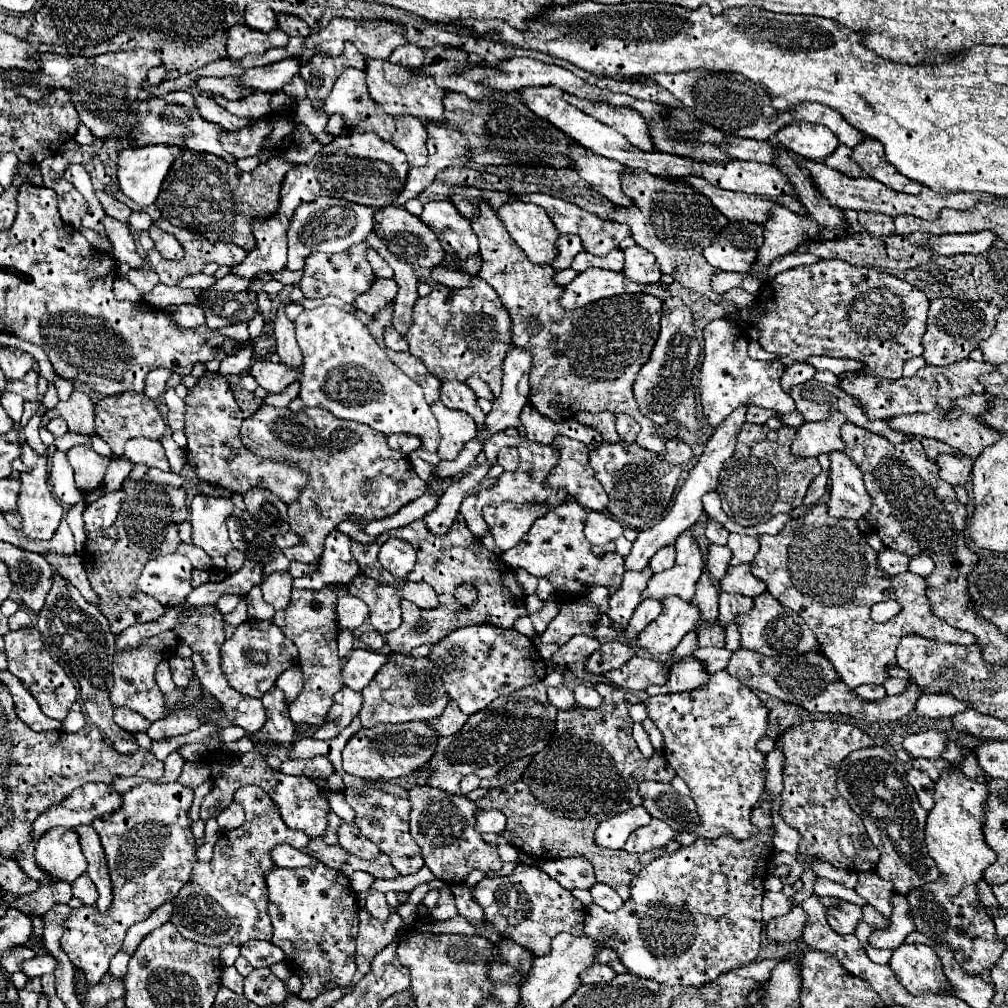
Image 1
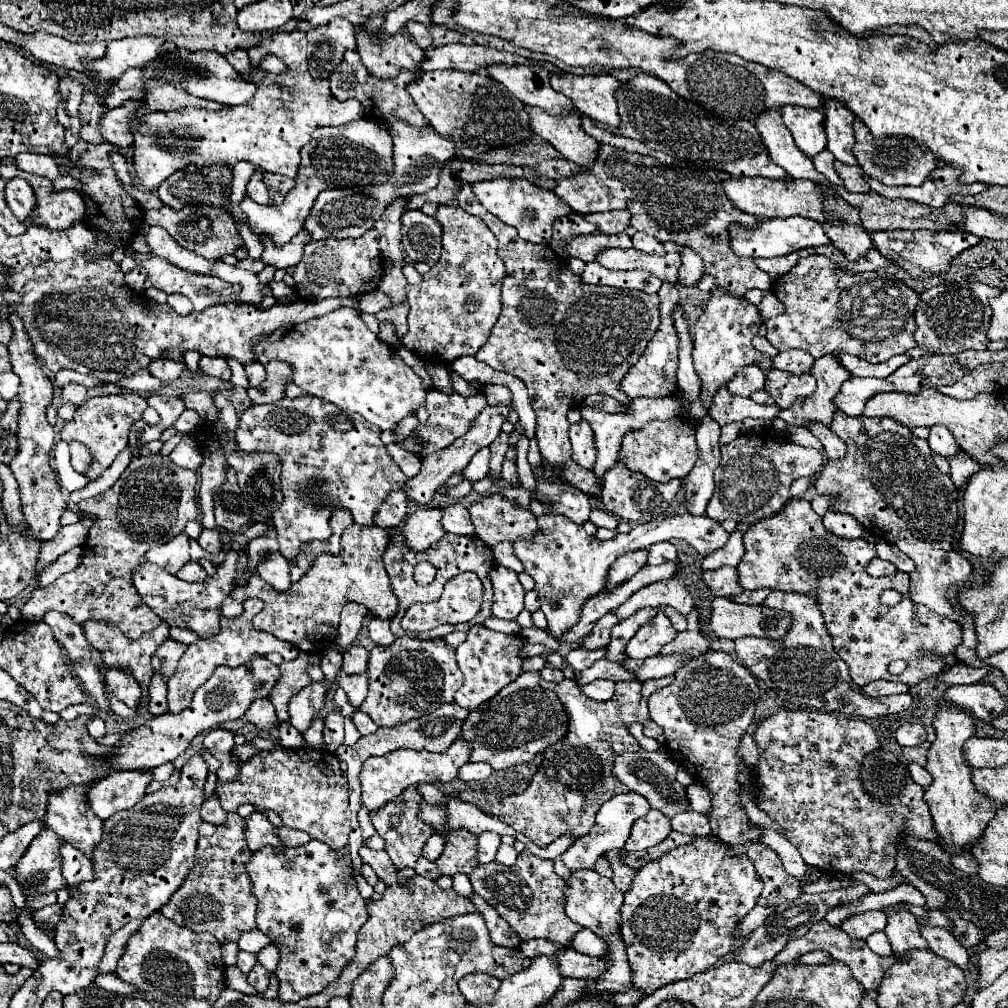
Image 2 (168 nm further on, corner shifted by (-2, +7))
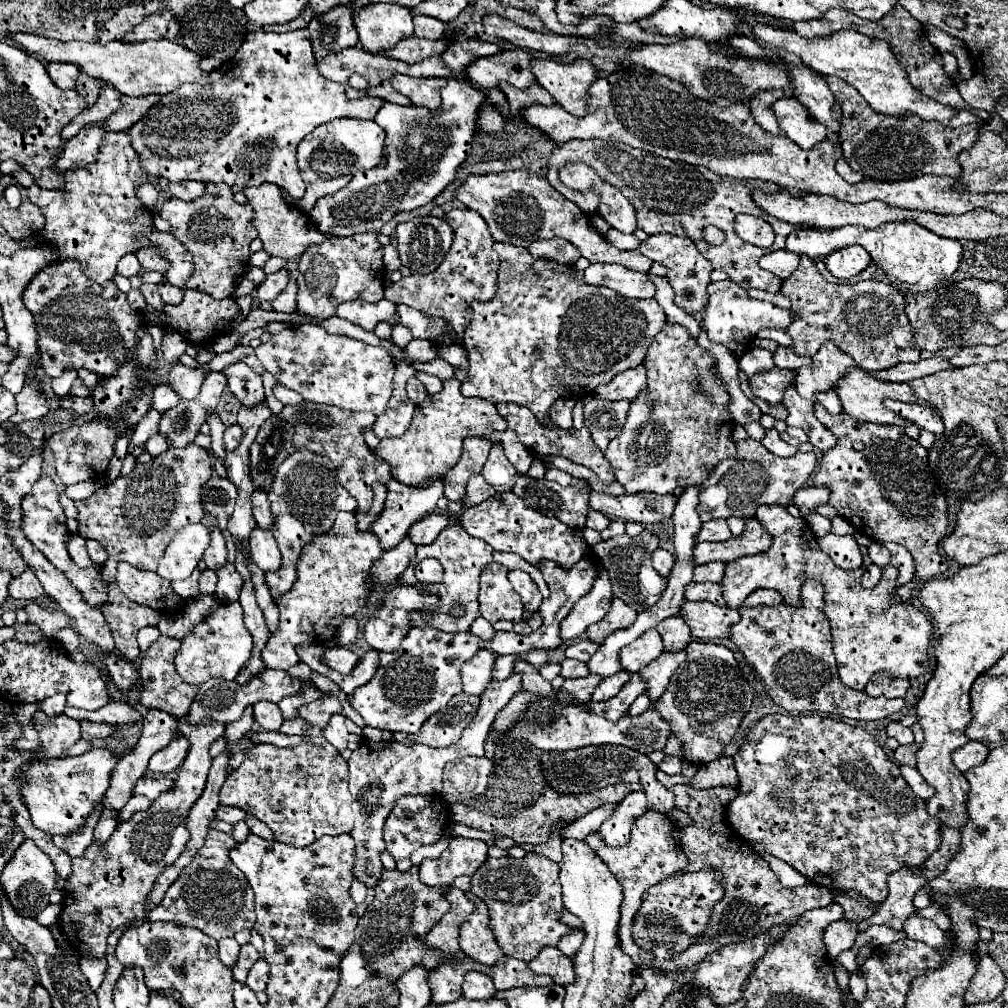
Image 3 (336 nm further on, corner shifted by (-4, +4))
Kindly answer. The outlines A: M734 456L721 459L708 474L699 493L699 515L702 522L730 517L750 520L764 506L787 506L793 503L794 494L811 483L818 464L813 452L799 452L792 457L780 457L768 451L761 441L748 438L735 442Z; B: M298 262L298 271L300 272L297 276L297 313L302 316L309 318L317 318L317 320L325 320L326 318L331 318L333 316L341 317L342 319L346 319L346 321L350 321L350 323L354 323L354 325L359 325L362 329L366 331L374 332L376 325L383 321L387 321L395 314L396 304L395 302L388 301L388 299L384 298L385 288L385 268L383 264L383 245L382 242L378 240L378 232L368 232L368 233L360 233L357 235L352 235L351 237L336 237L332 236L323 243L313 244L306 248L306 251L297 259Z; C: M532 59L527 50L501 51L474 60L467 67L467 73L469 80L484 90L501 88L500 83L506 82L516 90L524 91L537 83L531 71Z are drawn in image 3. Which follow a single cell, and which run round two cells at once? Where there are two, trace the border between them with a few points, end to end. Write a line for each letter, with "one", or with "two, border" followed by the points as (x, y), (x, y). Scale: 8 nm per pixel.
A: one
B: two, border (383, 298), (374, 301), (362, 299), (346, 300), (334, 309), (335, 315)
C: one

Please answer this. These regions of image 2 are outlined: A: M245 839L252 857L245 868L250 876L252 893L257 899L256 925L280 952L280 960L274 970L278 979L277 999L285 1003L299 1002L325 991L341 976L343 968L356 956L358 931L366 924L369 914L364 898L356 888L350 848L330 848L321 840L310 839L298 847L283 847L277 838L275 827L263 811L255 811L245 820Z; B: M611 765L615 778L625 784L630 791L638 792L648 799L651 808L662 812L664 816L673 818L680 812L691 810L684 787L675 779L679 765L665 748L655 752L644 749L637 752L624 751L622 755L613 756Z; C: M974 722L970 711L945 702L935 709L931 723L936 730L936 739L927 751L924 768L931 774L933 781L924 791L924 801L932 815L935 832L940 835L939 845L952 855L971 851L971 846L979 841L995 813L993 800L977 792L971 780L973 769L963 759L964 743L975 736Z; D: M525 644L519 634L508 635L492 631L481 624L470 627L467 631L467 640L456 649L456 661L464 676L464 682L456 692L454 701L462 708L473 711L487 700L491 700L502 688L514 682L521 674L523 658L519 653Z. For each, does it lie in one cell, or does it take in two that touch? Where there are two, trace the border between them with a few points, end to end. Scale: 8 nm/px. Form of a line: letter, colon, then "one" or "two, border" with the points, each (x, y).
A: two, border (282, 847), (262, 846), (252, 853)
B: one
C: one
D: one

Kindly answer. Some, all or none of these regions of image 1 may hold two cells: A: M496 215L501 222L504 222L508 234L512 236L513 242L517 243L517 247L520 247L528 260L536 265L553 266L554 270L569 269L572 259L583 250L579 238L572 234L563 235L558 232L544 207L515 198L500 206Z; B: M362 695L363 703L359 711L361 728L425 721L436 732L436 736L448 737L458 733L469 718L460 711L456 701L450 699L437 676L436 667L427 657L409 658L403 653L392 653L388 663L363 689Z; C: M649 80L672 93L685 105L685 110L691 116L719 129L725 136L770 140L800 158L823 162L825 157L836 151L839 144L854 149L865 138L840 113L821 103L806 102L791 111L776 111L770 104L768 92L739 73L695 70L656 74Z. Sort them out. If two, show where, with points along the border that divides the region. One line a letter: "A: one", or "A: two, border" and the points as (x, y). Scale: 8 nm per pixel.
A: two, border (561, 234), (557, 241), (558, 256), (553, 265)
B: two, border (450, 699), (438, 716), (424, 720)
C: two, border (776, 141), (775, 135), (786, 125), (795, 121), (823, 124), (836, 137), (839, 143)

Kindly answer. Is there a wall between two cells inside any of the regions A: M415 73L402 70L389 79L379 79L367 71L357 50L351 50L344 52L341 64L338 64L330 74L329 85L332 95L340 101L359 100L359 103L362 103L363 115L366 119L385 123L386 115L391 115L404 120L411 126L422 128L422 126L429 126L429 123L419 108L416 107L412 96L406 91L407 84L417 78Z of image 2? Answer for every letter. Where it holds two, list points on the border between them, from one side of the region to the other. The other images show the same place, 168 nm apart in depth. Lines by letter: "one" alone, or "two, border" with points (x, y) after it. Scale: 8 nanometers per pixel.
A: one

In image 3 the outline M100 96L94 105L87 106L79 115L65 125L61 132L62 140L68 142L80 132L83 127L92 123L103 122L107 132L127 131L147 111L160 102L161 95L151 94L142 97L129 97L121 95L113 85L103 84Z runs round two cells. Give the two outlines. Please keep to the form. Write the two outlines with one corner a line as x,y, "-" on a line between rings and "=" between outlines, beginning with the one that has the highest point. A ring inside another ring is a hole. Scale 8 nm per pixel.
103,84
99,95
94,105
87,106
79,115
75,115
68,125
64,126
61,132
63,141
72,140
83,127
103,122
112,113
121,109
121,94
113,85
=
151,94
142,97
129,97
121,95
121,109
112,113
103,121
107,132
127,131
140,119
143,119
147,111
160,102
161,95

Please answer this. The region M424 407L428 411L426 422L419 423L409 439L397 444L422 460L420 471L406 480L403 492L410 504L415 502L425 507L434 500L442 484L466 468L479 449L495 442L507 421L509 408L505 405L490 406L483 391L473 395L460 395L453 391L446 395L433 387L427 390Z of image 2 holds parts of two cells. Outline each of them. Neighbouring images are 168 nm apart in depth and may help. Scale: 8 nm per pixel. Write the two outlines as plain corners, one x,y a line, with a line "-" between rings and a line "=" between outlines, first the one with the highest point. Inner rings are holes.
432,387
427,390
425,398
425,410
428,411
426,422
419,423
418,427
413,430
413,435
407,440
397,442
400,446
404,446
408,452
412,452
418,458
426,458
431,456
433,452
439,452
443,448
452,445
459,436
464,436
482,411
488,406
487,398
483,391
478,391
473,395
460,395
453,391
446,395
=
488,405
485,411
481,412
481,415
476,417
474,423
470,427
470,430
464,434
464,436
459,436
458,439
452,443
452,445
439,452
433,452
431,456
426,456
426,458
421,458
420,471
416,476
412,477
405,482
405,488
403,488
404,495
410,504
418,504
418,506
426,506
429,502
434,500
434,496
438,494
440,487
445,482
448,482
451,476
457,474
457,472
462,472
466,465
470,462
470,459
479,449
483,446
487,447
495,442
500,433
502,433
502,425
507,421
509,416
509,408
505,405

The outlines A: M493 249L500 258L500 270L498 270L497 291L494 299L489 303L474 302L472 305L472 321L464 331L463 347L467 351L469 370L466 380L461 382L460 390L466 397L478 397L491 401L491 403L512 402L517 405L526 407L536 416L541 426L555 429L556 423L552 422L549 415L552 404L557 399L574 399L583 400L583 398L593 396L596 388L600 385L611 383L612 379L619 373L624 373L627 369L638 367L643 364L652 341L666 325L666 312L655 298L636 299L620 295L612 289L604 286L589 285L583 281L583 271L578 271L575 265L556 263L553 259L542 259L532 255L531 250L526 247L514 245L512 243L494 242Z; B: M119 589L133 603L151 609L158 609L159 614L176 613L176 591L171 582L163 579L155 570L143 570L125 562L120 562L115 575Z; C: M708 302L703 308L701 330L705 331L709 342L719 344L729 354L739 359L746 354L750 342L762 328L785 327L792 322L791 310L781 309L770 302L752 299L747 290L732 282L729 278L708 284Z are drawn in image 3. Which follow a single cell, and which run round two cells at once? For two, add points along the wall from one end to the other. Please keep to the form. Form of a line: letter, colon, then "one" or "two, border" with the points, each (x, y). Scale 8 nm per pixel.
A: one
B: one
C: one

